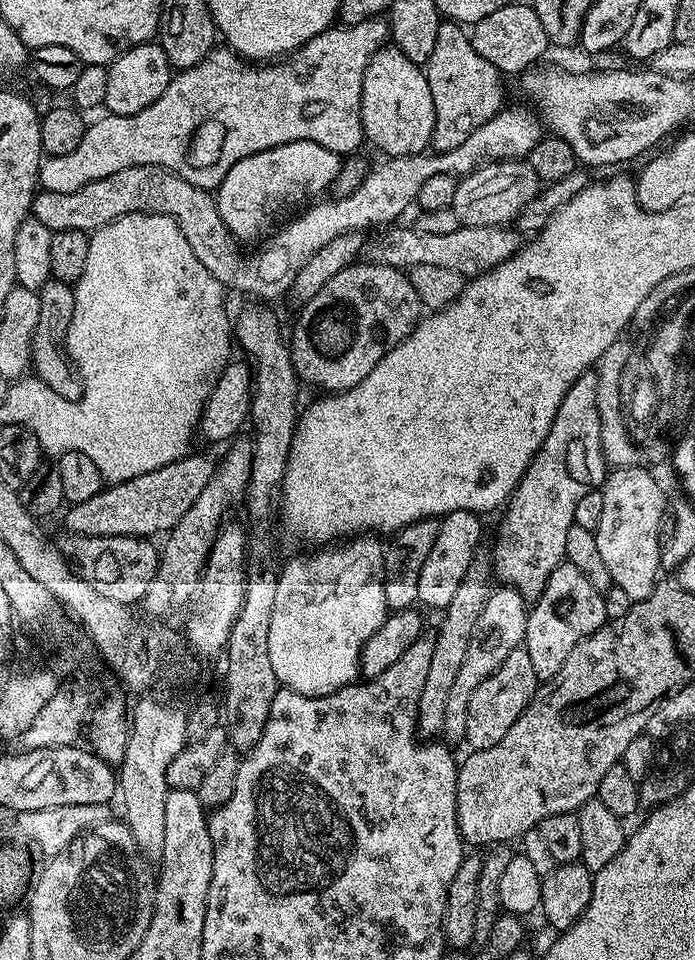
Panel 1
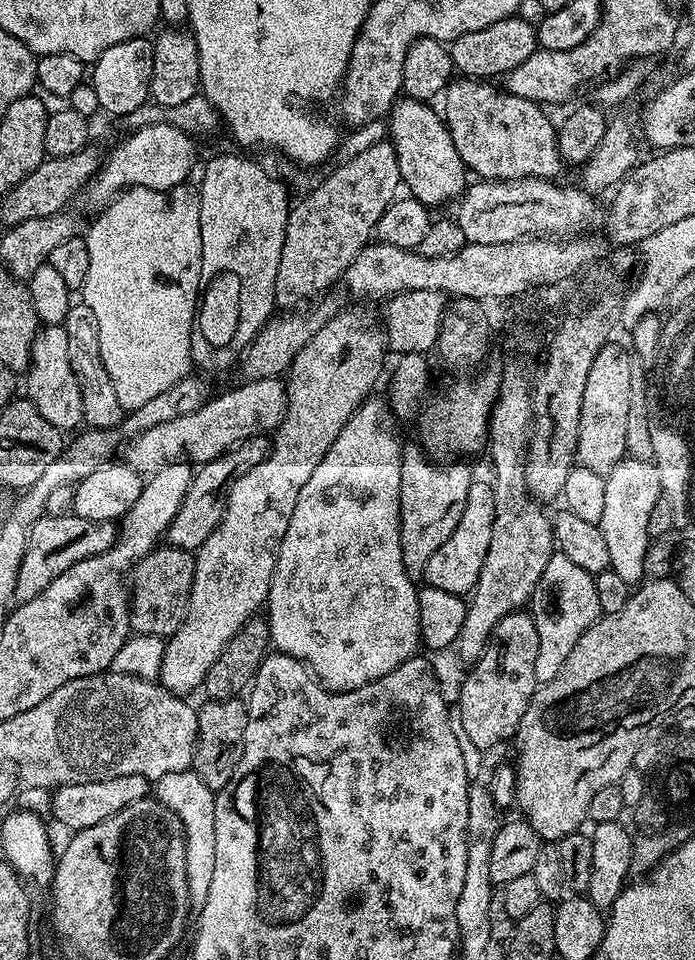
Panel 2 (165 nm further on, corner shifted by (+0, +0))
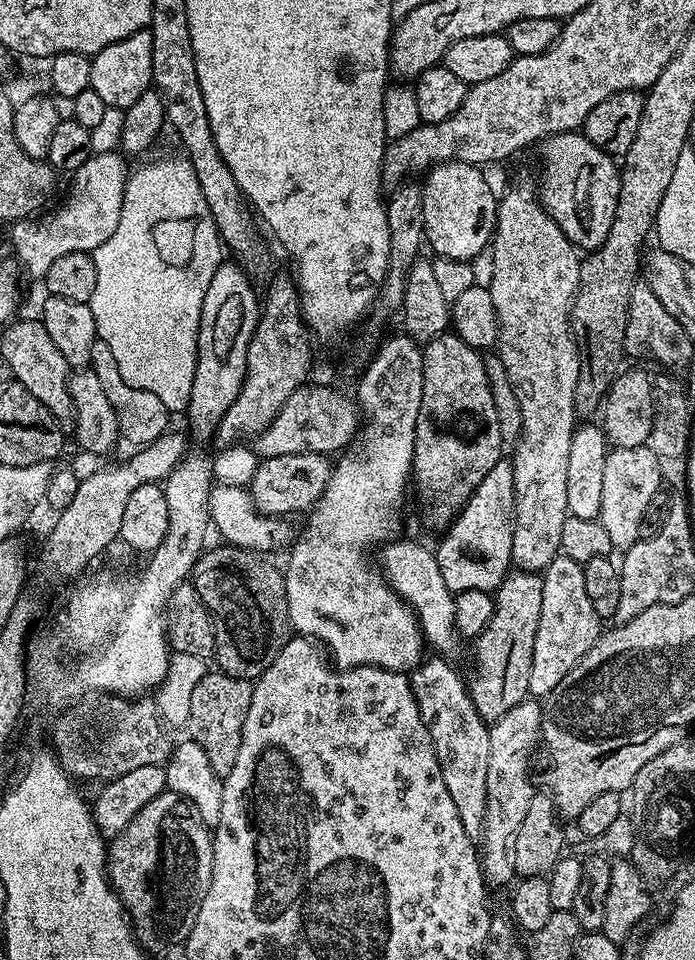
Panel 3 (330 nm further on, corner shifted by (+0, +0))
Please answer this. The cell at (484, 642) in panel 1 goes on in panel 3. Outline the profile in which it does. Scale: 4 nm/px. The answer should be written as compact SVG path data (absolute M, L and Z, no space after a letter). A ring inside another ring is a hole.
M520 180L505 190L504 196L499 197L496 206L496 230L492 237L490 253L492 252L492 281L486 284L490 298L494 298L494 310L498 314L500 323L500 339L498 341L498 355L502 366L506 366L506 374L512 383L514 394L518 398L518 406L522 410L522 434L515 445L516 453L510 456L510 463L514 470L514 498L516 510L512 518L512 562L521 572L543 573L545 566L556 556L561 555L560 543L562 542L562 522L566 522L568 507L566 506L566 469L570 459L570 438L574 438L574 430L578 427L578 413L576 410L576 386L580 373L580 350L575 336L572 334L572 303L578 290L580 281L580 262L576 245L571 244L562 234L562 230L550 218L550 214L540 203L540 194L535 183L528 180Z

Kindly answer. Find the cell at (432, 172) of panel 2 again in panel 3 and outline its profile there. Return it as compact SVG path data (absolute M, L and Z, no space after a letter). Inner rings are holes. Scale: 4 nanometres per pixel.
M452 160L448 164L434 164L431 168L427 169L426 175L428 176L425 180L422 180L422 187L424 193L422 194L422 214L424 215L424 239L430 245L432 243L432 248L436 251L435 255L437 257L445 256L451 260L467 260L469 262L475 261L475 256L479 254L480 251L487 249L491 245L492 237L496 230L496 206L498 203L497 193L492 193L492 184L483 176L481 169L474 164L463 164L457 160Z

